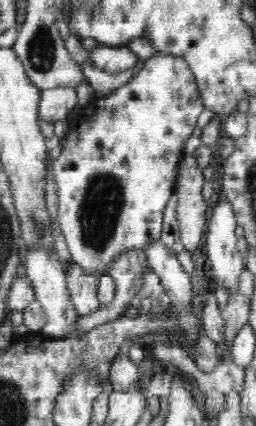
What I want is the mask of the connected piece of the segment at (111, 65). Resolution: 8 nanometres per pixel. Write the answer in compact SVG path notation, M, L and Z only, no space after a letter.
M98 44L95 49L88 52L90 63L107 73L127 71L137 63L138 57L127 45L109 46Z

